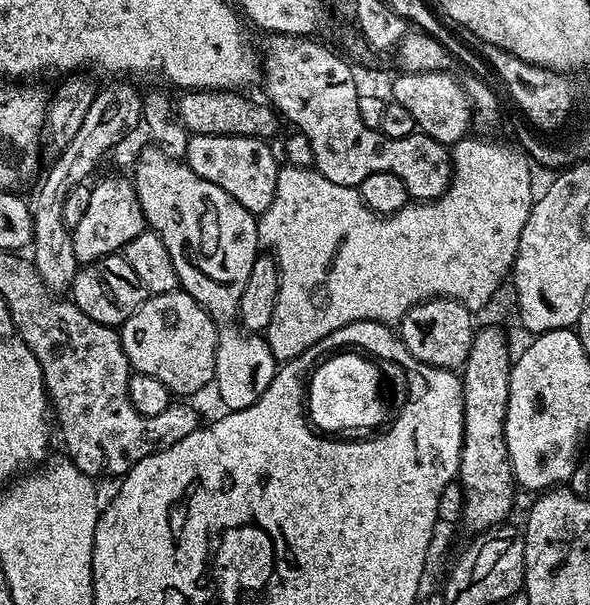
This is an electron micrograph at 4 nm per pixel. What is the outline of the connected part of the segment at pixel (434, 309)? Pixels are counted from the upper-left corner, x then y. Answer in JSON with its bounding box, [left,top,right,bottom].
[399,298,475,371]

